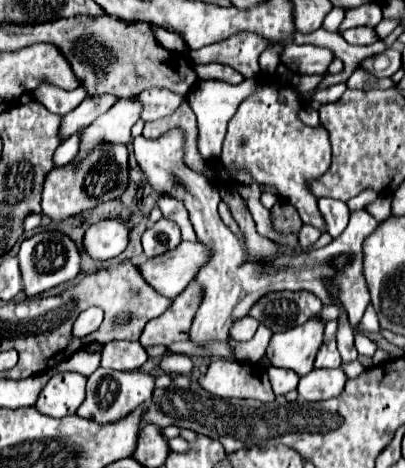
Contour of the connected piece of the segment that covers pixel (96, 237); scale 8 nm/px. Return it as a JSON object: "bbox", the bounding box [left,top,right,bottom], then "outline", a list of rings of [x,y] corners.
{"bbox":[83,220,129,262],"outline":[[[101,220],[83,236],[83,250],[97,262],[119,256],[127,248],[129,232],[123,220]]]}

